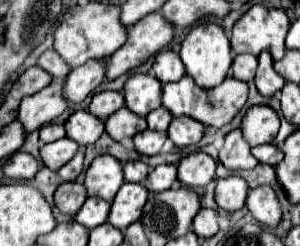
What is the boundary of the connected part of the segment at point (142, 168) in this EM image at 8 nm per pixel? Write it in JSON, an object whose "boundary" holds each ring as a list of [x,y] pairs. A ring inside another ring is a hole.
{"boundary":[[[129,161],[123,165],[123,171],[125,171],[125,181],[131,181],[131,183],[143,183],[149,175],[149,165],[143,163],[143,161]]]}

